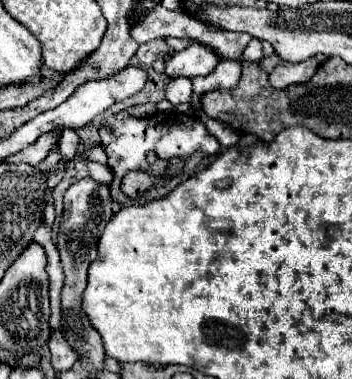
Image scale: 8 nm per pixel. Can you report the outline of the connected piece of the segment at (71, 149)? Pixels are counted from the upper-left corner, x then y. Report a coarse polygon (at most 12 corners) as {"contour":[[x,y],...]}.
{"contour":[[65,128],[59,138],[63,160],[75,158],[79,142],[75,130]]}

